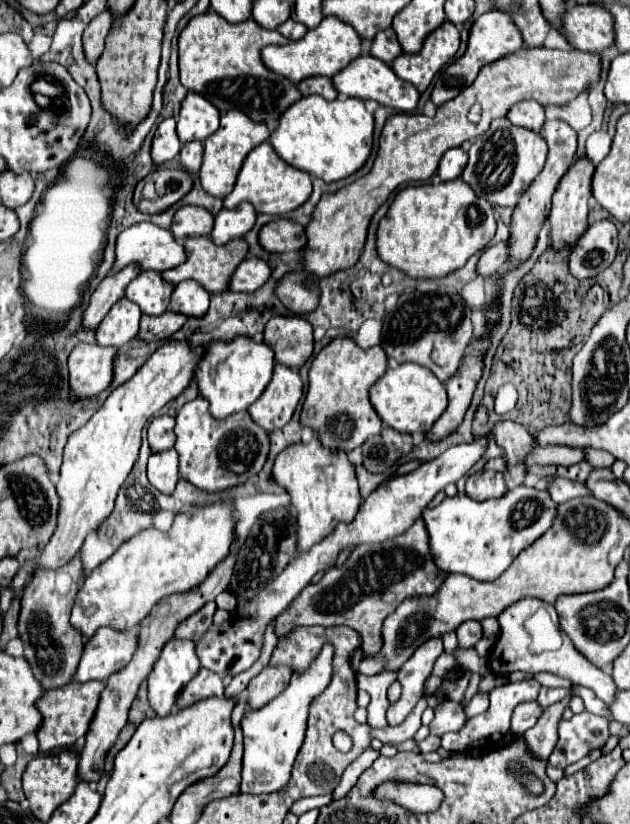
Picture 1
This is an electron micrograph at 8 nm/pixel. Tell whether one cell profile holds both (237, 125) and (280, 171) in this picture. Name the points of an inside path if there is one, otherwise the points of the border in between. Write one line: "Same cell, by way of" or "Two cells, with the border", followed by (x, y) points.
Two cells, with the border (223, 200), (233, 190), (247, 155), (255, 147), (268, 141)

